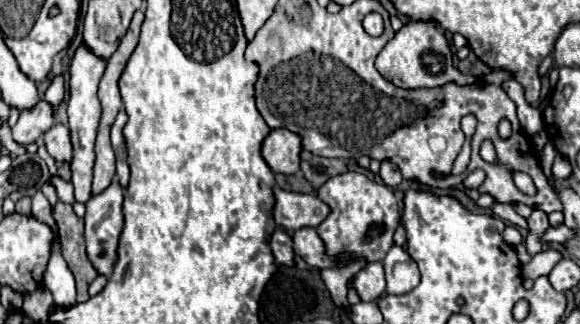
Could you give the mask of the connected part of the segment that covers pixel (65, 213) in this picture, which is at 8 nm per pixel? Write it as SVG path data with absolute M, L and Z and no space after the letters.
M57 201L53 207L53 219L59 227L61 237L61 253L75 275L77 281L77 301L87 301L89 283L97 277L97 271L87 259L85 239L83 239L83 219L79 219L73 211L71 203Z

